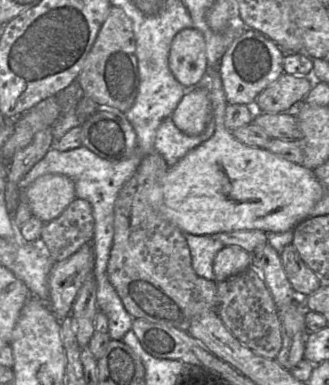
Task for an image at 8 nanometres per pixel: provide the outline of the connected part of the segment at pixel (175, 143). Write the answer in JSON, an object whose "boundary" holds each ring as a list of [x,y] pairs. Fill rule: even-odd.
{"boundary":[[[167,117],[157,129],[154,151],[163,157],[169,168],[174,166],[189,151],[209,140],[214,132],[215,121],[213,118],[201,134],[188,136],[175,126],[171,117]]]}

